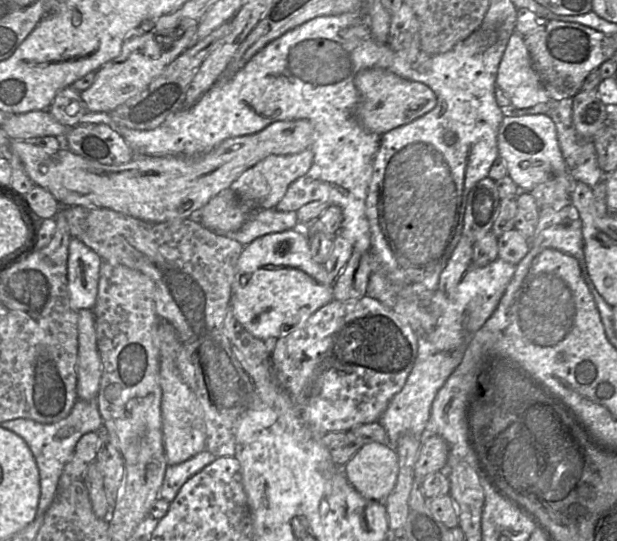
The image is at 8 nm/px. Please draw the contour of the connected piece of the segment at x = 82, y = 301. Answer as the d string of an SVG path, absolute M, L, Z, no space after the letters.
M71 238L67 277L70 305L74 310L95 307L102 260L81 240Z

